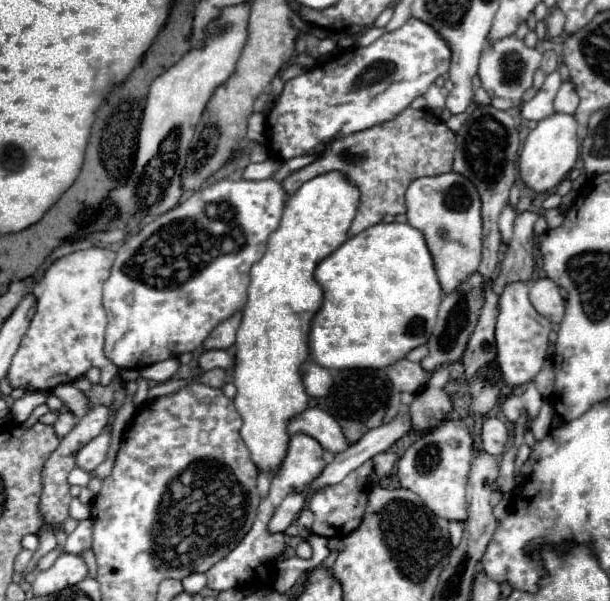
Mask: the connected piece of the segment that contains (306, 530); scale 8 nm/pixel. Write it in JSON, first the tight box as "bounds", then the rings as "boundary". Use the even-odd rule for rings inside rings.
{"bounds":[297,508,313,538],"boundary":[[[303,508],[299,518],[297,518],[297,530],[299,530],[299,536],[307,538],[311,534],[311,524],[313,524],[313,518],[311,518],[311,510]]]}

